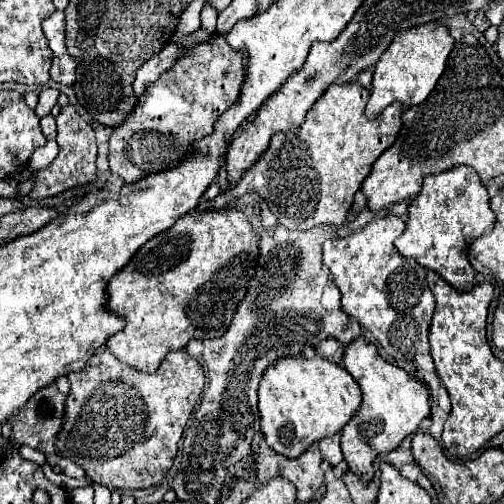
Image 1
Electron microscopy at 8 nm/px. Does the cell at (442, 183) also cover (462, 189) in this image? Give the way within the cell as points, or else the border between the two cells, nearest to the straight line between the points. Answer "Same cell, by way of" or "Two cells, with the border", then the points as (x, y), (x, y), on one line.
Same cell, by way of (450, 177)

